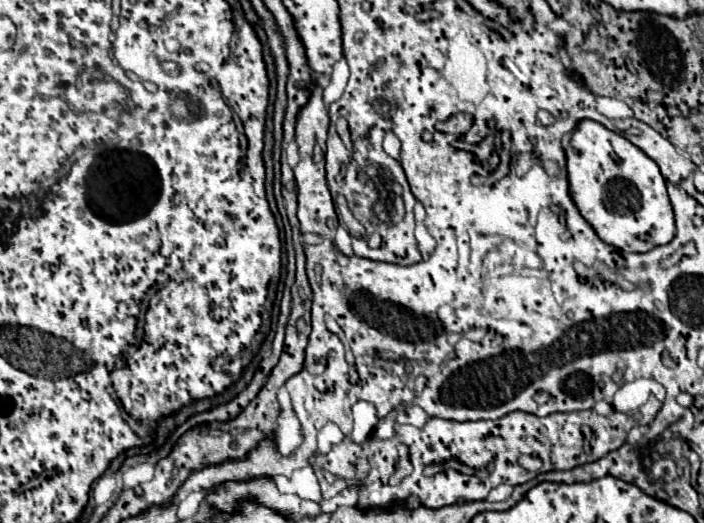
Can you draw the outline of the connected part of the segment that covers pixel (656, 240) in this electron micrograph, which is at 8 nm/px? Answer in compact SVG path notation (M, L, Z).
M583 120L565 154L571 198L603 242L625 252L649 252L673 240L675 216L665 180L645 152L599 122Z

